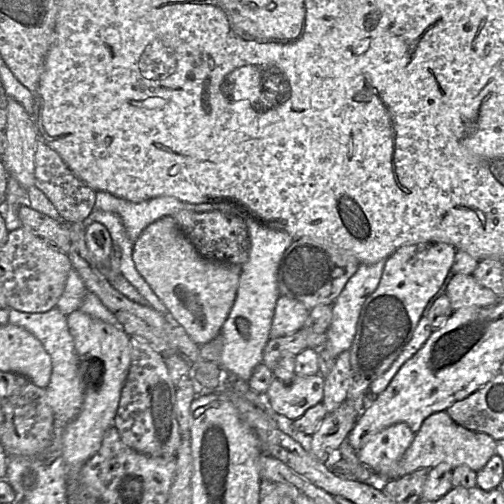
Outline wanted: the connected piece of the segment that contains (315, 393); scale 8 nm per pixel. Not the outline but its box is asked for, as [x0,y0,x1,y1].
[266,374,325,421]

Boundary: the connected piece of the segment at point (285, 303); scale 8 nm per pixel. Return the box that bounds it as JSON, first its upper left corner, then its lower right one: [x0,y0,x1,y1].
[270,295,310,338]

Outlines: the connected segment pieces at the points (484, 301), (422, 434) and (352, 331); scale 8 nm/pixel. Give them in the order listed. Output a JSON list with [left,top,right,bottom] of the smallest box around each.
[[445,274,499,311],[398,411,497,478],[326,259,387,358]]

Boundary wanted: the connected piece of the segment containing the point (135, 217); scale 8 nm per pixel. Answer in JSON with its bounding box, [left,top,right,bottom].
[94,191,213,243]

